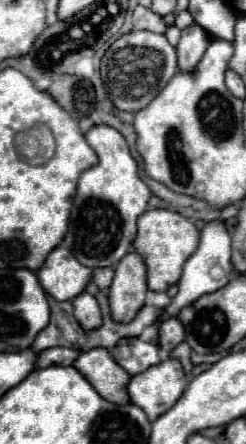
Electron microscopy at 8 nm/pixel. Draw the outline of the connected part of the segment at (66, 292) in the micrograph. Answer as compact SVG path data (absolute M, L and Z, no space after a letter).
M57 246L45 260L45 266L37 270L37 278L43 290L55 300L73 300L87 288L91 268L79 264L67 248Z

